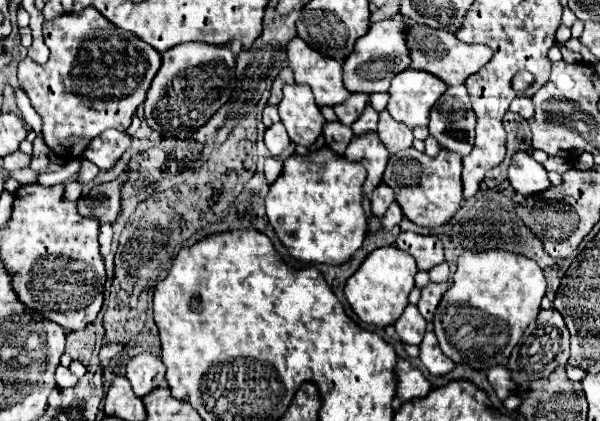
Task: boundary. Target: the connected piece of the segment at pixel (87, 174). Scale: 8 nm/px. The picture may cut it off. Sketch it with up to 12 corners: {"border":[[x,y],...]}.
{"border":[[85,158],[81,168],[77,180],[87,184],[95,178],[99,168]]}

